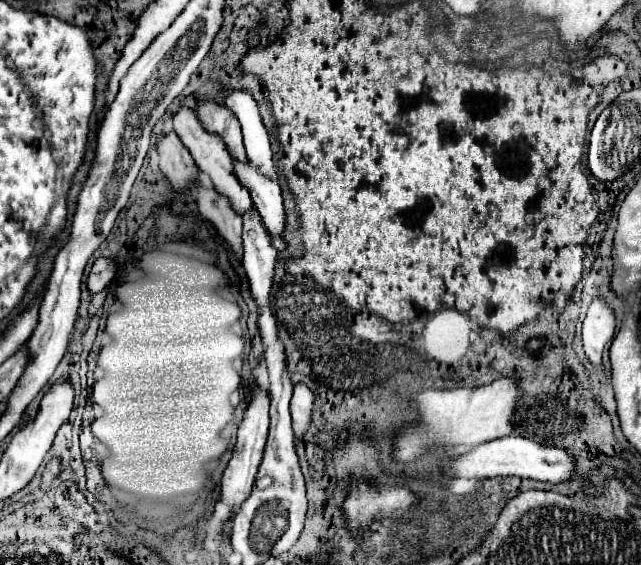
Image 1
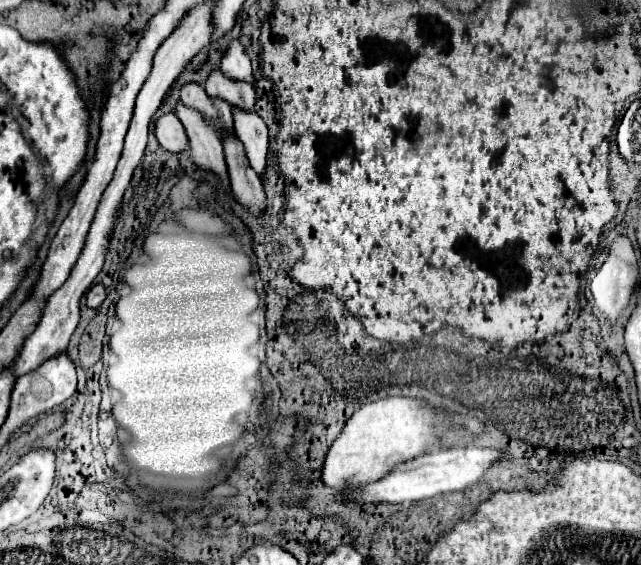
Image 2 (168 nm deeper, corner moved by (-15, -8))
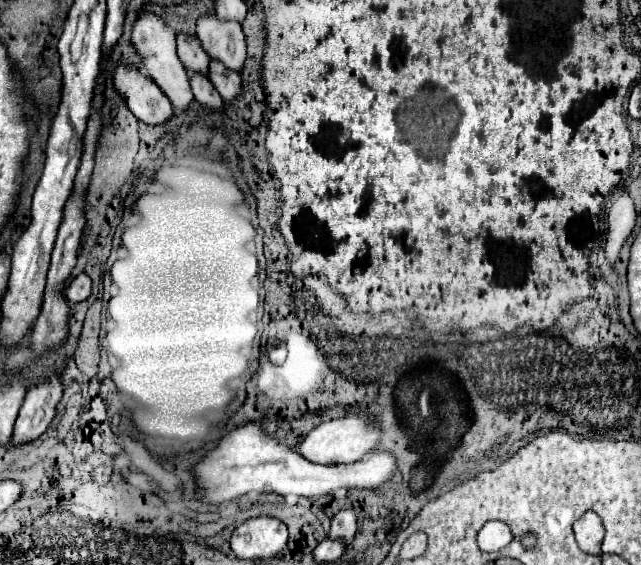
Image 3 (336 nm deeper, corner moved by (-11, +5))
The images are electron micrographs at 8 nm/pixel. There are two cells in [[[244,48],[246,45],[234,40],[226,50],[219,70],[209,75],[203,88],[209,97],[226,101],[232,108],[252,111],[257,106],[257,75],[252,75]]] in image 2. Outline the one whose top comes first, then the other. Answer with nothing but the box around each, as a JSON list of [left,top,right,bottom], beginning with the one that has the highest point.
[[219,39,257,91],[203,70,256,111]]

